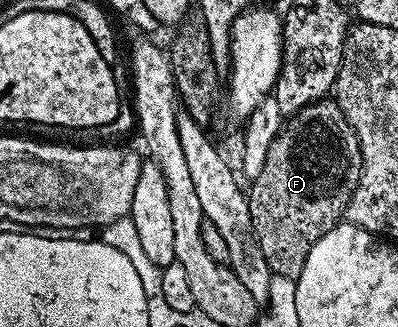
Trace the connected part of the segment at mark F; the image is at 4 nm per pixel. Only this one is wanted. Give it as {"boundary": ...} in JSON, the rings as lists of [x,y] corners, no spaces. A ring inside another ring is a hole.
{"boundary":[[[333,99],[319,100],[284,122],[273,145],[269,145],[269,153],[265,153],[261,173],[250,180],[251,191],[249,187],[246,192],[253,233],[274,276],[299,279],[313,245],[344,220],[359,177],[359,139]],[[311,112],[320,112],[327,125],[343,133],[343,141],[353,155],[343,159],[343,151],[331,151],[323,143],[323,127],[315,127],[319,135],[309,133]]]}

